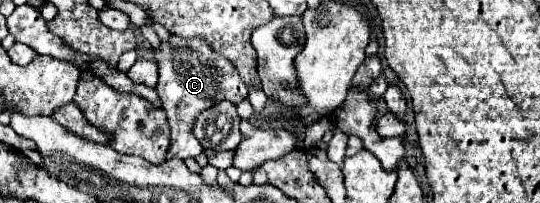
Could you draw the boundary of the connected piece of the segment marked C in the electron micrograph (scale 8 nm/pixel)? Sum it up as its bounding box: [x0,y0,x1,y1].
[156,42,248,158]

